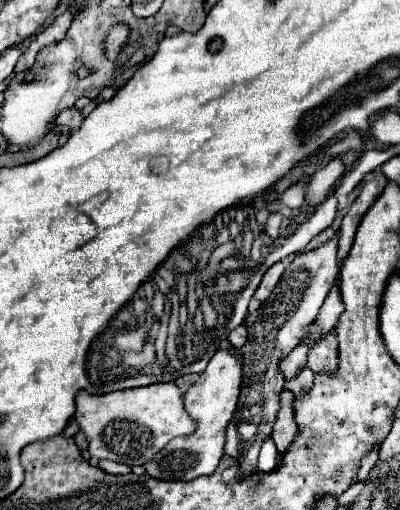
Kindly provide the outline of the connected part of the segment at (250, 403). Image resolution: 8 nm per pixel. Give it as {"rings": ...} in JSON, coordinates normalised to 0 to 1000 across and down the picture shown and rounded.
{"rings":[[[845,457],[820,469],[815,476],[800,476],[790,488],[780,492],[760,492],[750,500],[735,504],[735,512],[715,524],[710,539],[700,543],[695,559],[685,563],[685,571],[675,575],[675,582],[635,610],[615,622],[610,637],[620,645],[620,665],[605,680],[605,763],[600,763],[600,778],[595,778],[595,798],[585,810],[585,822],[575,825],[570,841],[565,841],[565,892],[575,892],[580,900],[595,900],[605,908],[605,916],[615,916],[615,924],[640,924],[640,900],[645,900],[645,884],[650,884],[650,869],[655,869],[655,853],[675,853],[680,845],[680,829],[685,829],[685,814],[700,802],[695,798],[695,775],[705,767],[710,755],[710,739],[695,727],[695,708],[715,700],[715,692],[725,692],[740,676],[745,665],[755,661],[755,649],[765,645],[770,633],[780,633],[810,594],[810,586],[820,582],[825,567],[835,563],[840,547],[845,547]]]}

